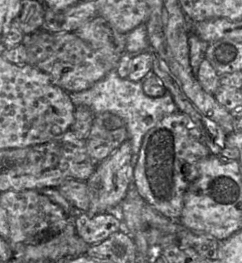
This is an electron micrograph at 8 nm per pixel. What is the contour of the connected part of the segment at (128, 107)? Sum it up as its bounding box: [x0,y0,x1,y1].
[70,70,178,167]

